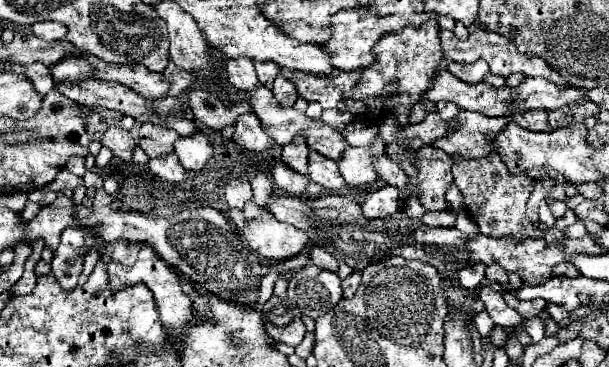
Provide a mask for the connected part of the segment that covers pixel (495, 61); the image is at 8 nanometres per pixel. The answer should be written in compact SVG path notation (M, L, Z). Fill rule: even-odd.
M440 31L440 37L442 37L442 49L444 49L444 59L446 61L460 61L460 63L474 63L478 59L484 59L490 67L490 71L494 75L500 75L500 77L508 77L512 73L522 73L526 77L542 77L546 81L552 81L554 85L558 85L560 89L566 89L570 87L564 77L560 77L544 59L540 57L532 57L532 55L524 55L524 53L518 53L516 45L508 39L508 37L502 37L500 33L492 33L492 31L474 31L470 33L468 39L458 39L454 35L454 31Z

